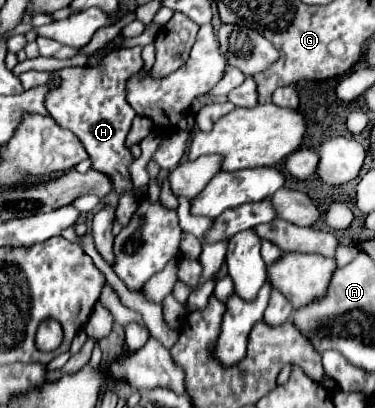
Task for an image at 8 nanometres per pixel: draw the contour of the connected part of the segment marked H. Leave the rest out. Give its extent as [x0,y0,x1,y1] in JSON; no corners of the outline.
[18,47,144,225]

